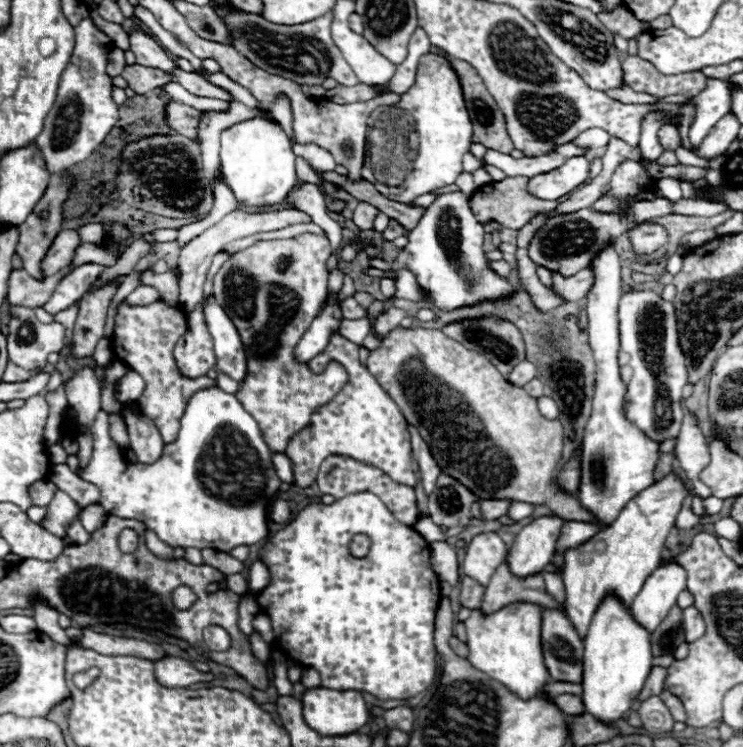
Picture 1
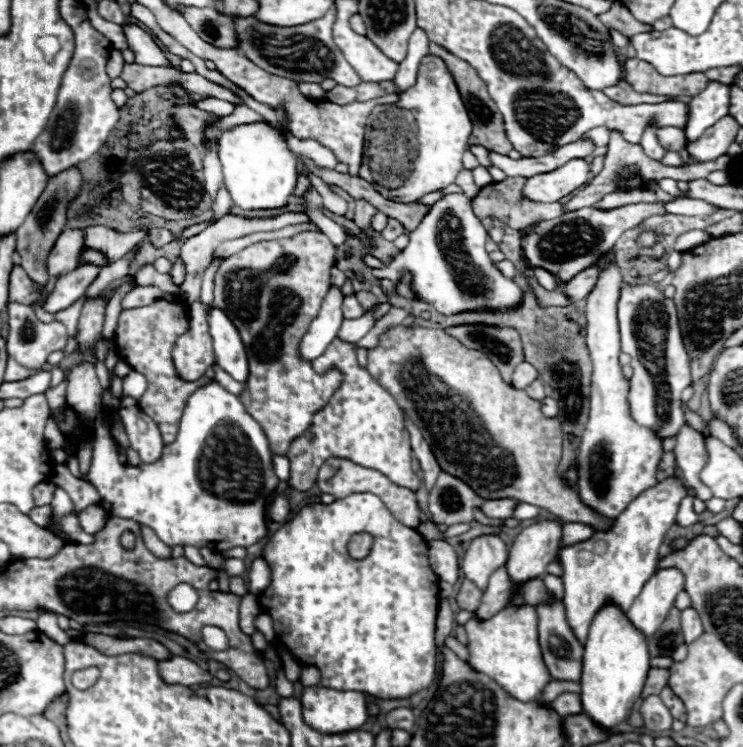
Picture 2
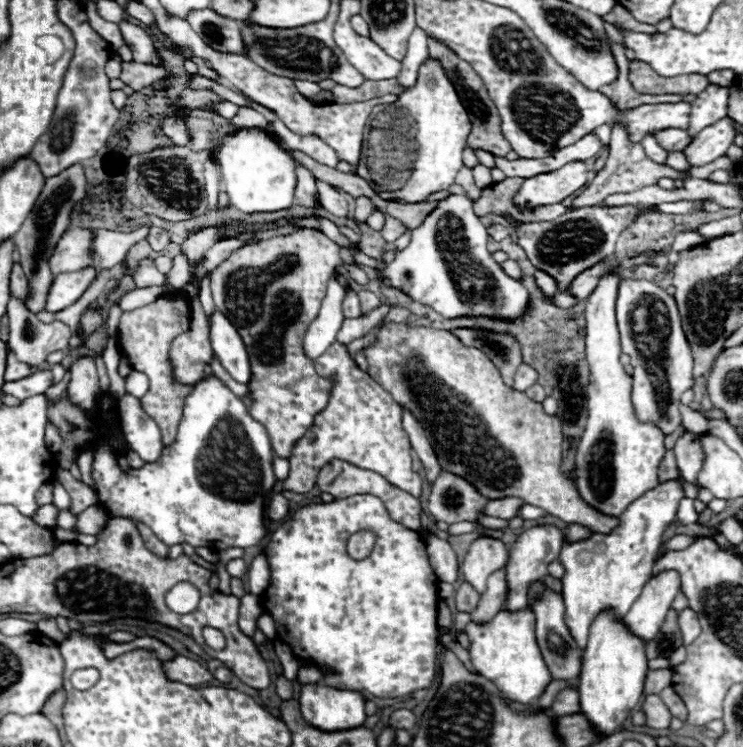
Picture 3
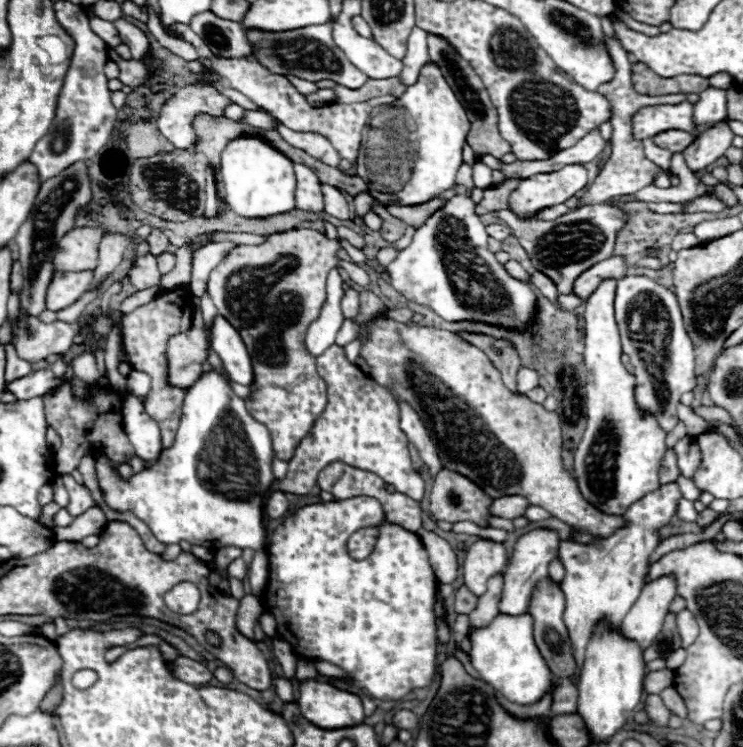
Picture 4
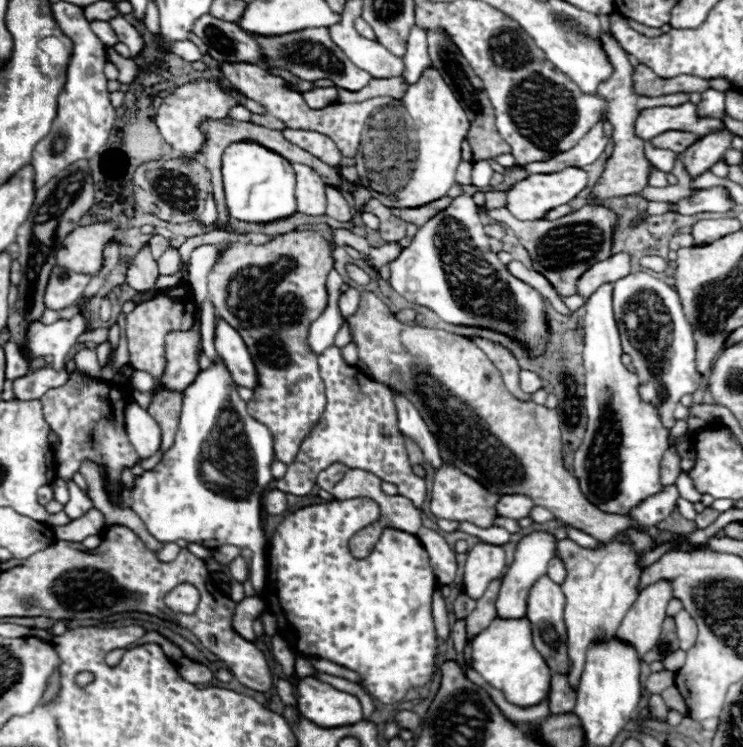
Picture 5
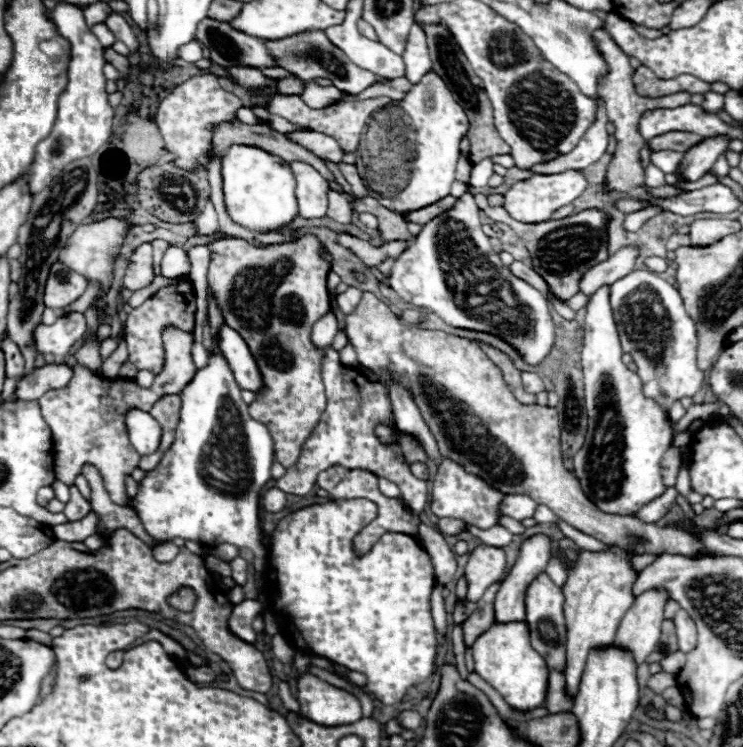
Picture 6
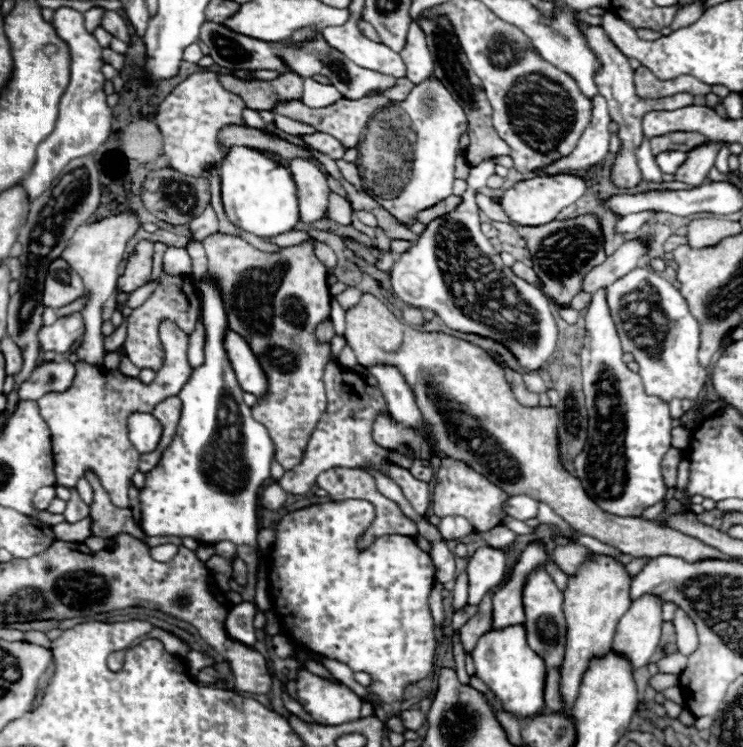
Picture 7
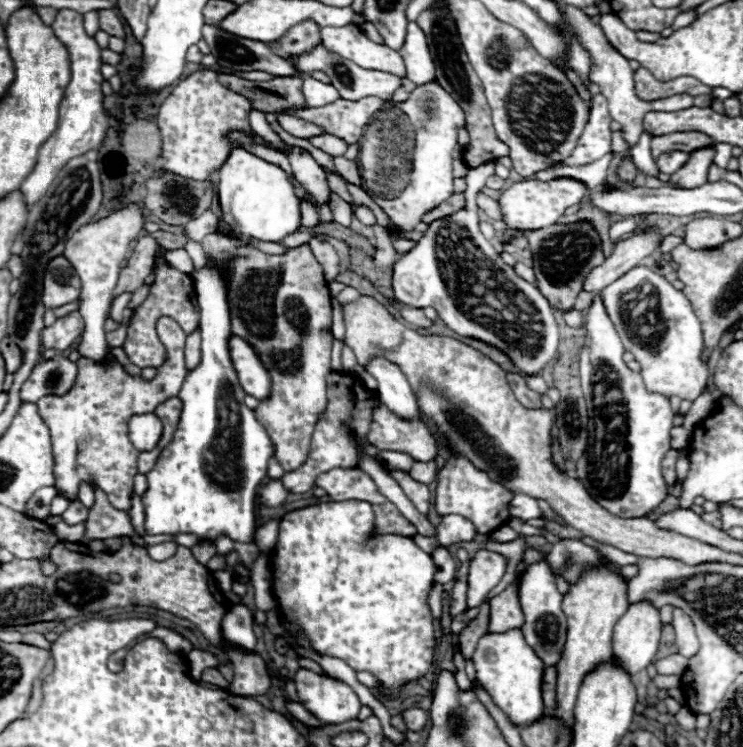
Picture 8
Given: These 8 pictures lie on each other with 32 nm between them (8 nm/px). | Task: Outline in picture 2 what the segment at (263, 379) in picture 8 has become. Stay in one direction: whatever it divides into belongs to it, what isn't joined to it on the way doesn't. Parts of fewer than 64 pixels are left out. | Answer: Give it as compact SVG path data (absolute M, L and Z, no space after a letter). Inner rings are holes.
M212 308L208 312L208 326L212 336L212 348L216 354L216 362L238 382L248 380L248 356L244 350L244 342L236 330L236 326L230 322L230 318L218 310Z

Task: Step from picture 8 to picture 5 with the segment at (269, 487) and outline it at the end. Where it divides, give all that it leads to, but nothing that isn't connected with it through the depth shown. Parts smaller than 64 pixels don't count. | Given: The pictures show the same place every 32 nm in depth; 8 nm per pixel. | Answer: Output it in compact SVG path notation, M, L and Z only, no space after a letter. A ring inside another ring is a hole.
M268 490L262 496L262 506L268 514L282 514L286 510L286 494L280 490Z

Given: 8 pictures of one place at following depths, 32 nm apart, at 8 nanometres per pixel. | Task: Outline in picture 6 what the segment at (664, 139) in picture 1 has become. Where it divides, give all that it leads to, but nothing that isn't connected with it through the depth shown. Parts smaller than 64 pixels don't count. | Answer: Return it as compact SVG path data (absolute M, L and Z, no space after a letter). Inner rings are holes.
M666 132L666 136L656 136L654 140L650 140L650 148L654 152L660 150L676 150L676 152L686 152L692 146L700 144L704 138L692 132Z

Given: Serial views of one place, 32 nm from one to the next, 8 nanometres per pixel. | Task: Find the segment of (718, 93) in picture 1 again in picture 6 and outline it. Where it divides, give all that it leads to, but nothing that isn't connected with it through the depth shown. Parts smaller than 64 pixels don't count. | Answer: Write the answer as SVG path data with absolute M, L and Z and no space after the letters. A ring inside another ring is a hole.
M706 92L704 94L704 104L702 104L704 110L718 114L718 110L722 108L722 104L724 104L724 96L722 94L716 94L716 92Z

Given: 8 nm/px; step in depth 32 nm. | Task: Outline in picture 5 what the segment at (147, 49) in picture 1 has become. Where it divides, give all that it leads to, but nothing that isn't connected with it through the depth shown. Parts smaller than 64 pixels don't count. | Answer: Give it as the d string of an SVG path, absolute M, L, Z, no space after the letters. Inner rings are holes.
M116 16L116 18L108 20L108 24L110 24L110 26L112 26L112 30L116 32L118 40L120 40L120 42L124 42L124 44L130 48L130 52L132 52L132 54L138 54L138 52L142 50L144 42L142 42L140 34L138 34L138 32L134 30L134 26L132 26L132 24L128 24L122 16Z

